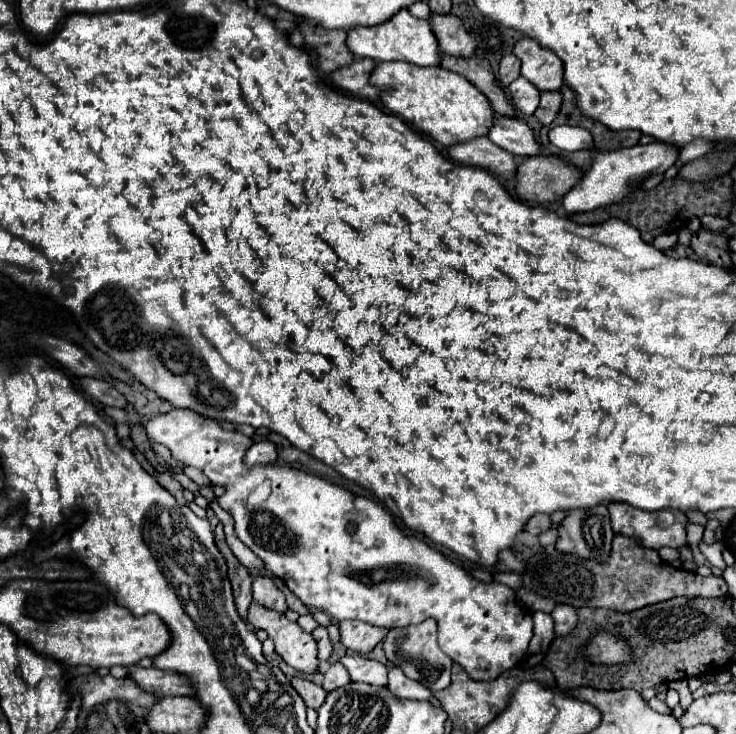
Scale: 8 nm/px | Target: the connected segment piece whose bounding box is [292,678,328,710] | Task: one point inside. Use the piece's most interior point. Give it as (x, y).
(313, 696)

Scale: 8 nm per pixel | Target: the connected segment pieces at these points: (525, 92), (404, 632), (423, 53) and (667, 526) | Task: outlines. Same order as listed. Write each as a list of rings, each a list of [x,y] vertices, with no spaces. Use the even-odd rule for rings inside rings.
[[[520,76],[508,86],[508,90],[510,90],[512,102],[520,114],[524,114],[524,116],[534,114],[534,110],[540,104],[540,90],[532,82],[528,82],[524,76]]]
[[[428,618],[416,626],[406,626],[406,628],[392,628],[384,640],[384,654],[386,658],[402,668],[402,672],[416,680],[422,682],[426,688],[430,688],[432,692],[442,690],[450,684],[450,668],[452,668],[452,660],[438,648],[436,644],[436,620]]]
[[[402,10],[402,14],[398,14],[398,18],[390,18],[390,22],[384,22],[382,26],[348,30],[346,44],[358,58],[372,58],[376,62],[404,60],[404,62],[410,62],[416,66],[438,66],[440,58],[442,58],[442,52],[438,50],[438,40],[432,32],[430,22],[414,18],[408,10]]]
[[[610,502],[610,522],[616,534],[632,536],[642,542],[642,546],[650,546],[652,550],[660,550],[664,546],[682,548],[686,542],[686,516],[680,510],[658,510],[646,512],[638,510],[626,502]]]

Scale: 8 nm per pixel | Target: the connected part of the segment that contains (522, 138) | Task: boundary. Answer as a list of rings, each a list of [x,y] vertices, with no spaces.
[[[496,116],[494,126],[488,132],[488,138],[518,158],[540,154],[540,144],[532,128],[524,120],[518,120],[518,118]]]

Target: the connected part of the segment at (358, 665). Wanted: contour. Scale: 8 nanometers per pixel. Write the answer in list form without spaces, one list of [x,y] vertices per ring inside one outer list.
[[[344,656],[340,662],[348,668],[352,682],[374,684],[380,688],[388,686],[388,666],[380,664],[378,660],[364,656]]]

